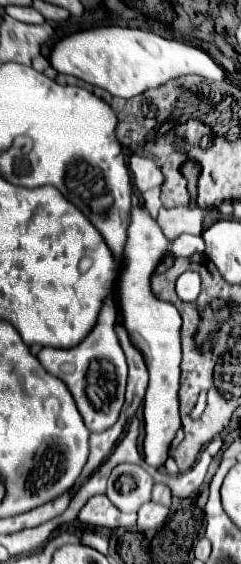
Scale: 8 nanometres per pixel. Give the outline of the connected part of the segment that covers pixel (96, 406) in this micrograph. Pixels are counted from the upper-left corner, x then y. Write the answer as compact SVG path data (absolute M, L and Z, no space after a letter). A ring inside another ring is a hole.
M111 297L103 301L97 327L75 347L71 349L53 349L53 347L43 347L39 351L39 361L41 365L55 377L59 377L71 391L77 409L89 427L89 431L105 431L109 429L123 406L123 395L125 395L125 381L127 381L127 363L125 363L125 353L117 341L115 333L115 323L117 323L117 309ZM69 365L73 371L67 373L63 367Z

